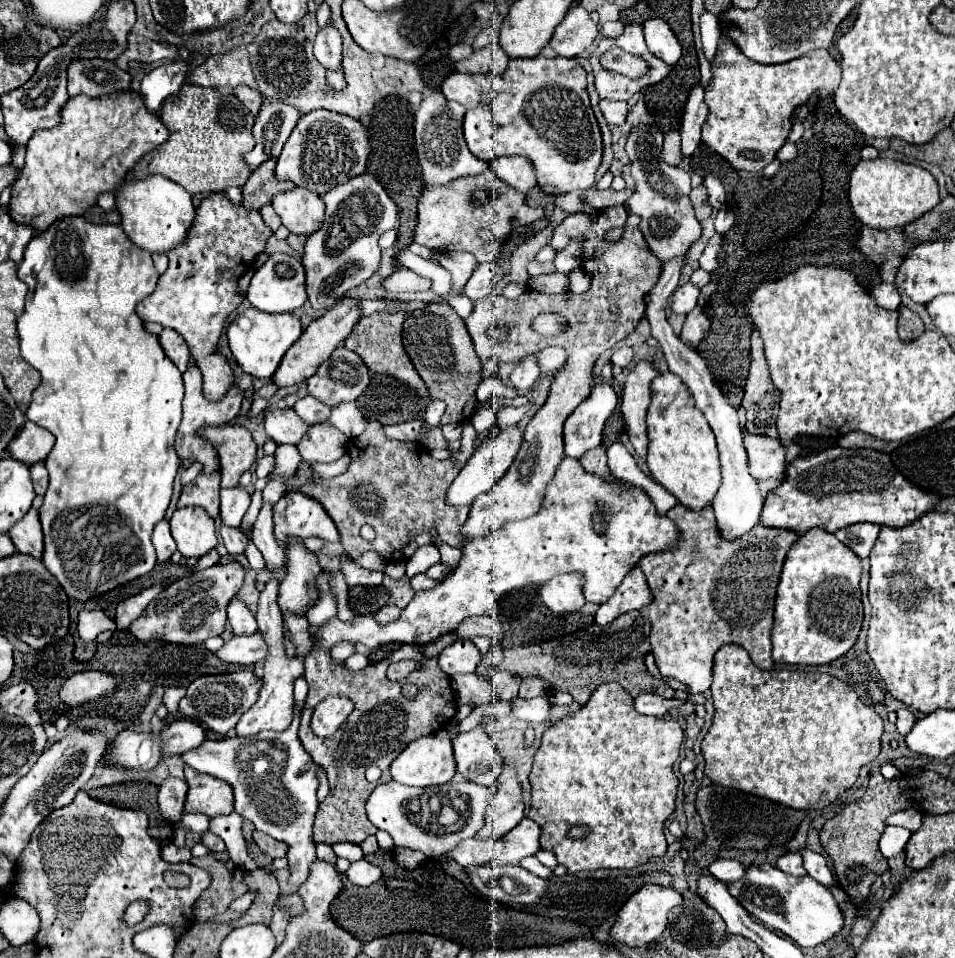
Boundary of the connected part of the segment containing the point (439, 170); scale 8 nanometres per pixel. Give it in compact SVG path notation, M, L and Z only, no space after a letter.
M434 91L426 95L414 113L414 147L418 153L418 163L422 167L422 179L426 187L442 187L458 177L466 175L478 175L482 173L488 163L474 157L462 135L462 117L464 107L456 101L444 99L442 91Z

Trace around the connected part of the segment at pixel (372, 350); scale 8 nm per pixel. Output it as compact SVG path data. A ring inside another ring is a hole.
M374 313L370 317L362 317L358 321L358 325L354 327L352 335L344 341L344 345L350 349L350 351L356 351L362 361L376 373L388 373L400 381L404 381L406 385L414 387L416 395L418 395L418 407L420 407L420 417L424 415L426 411L426 405L428 405L428 391L426 391L426 385L424 381L420 379L420 375L416 373L414 365L410 363L404 347L402 347L402 323L404 323L406 315L404 313L396 313L396 315L390 315L390 313Z

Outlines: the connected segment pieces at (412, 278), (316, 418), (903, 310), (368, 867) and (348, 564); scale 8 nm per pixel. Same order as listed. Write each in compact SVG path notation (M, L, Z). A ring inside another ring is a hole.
M398 269L390 277L384 279L384 289L388 293L406 293L406 291L428 291L432 281L416 275L410 269Z
M312 395L300 399L300 401L294 405L294 411L296 411L306 423L310 423L310 425L314 425L314 423L324 423L324 421L328 421L328 417L330 417L330 407L328 407L326 403L322 403L322 401L318 401L318 399L312 397Z
M900 305L900 321L898 321L898 333L900 333L900 337L904 339L904 341L912 341L912 339L916 339L916 335L914 335L914 329L918 329L918 333L922 333L924 331L924 325L922 325L922 321L918 319L914 319L916 315L908 309L908 307L904 307L904 305ZM914 323L918 323L918 325L914 325Z
M362 859L362 861L352 863L350 869L346 871L346 875L348 875L348 879L350 879L354 885L366 887L366 885L376 883L376 881L382 877L382 871L380 871L376 865L372 865L372 863L368 863L368 861Z
M340 555L340 571L348 585L382 585L382 571L372 571L356 565L348 555Z

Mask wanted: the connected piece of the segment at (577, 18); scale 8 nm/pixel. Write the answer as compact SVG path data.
M574 5L566 13L564 21L556 27L550 47L560 57L578 57L584 49L592 45L596 35L598 25L590 19L590 13L584 7Z

